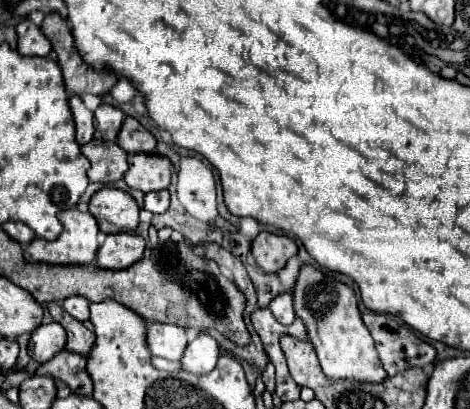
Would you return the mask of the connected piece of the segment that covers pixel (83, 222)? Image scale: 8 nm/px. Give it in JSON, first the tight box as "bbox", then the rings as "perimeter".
{"bbox":[24,208,98,264],"perimeter":[[[70,208],[70,210],[58,212],[58,218],[64,226],[58,240],[48,242],[42,238],[34,238],[24,250],[26,260],[28,262],[46,262],[46,264],[90,264],[96,258],[96,250],[98,250],[98,240],[96,240],[98,224],[96,224],[94,216],[88,212],[80,212],[76,208]]]}

